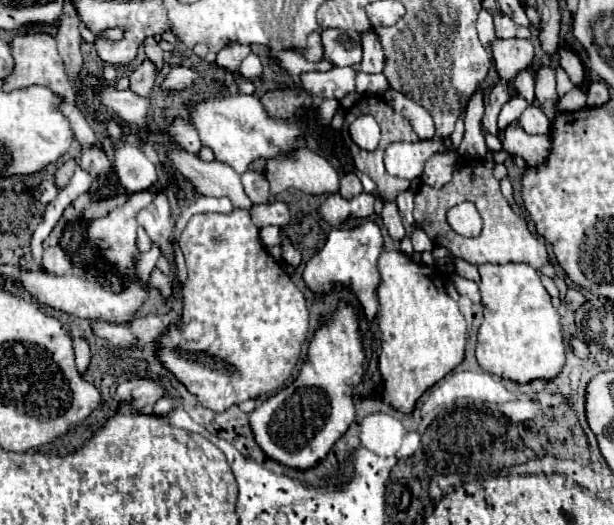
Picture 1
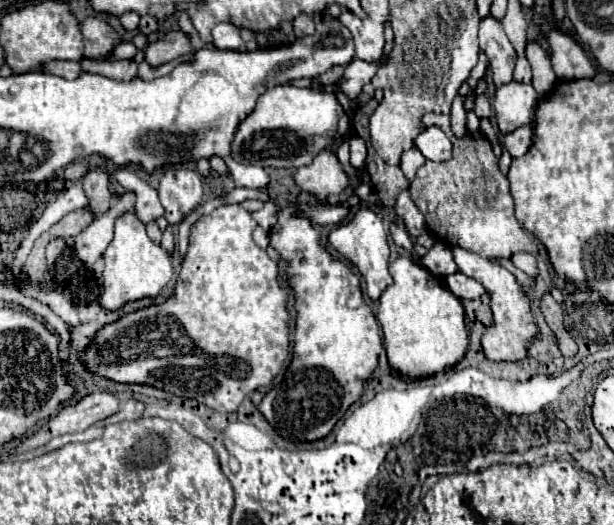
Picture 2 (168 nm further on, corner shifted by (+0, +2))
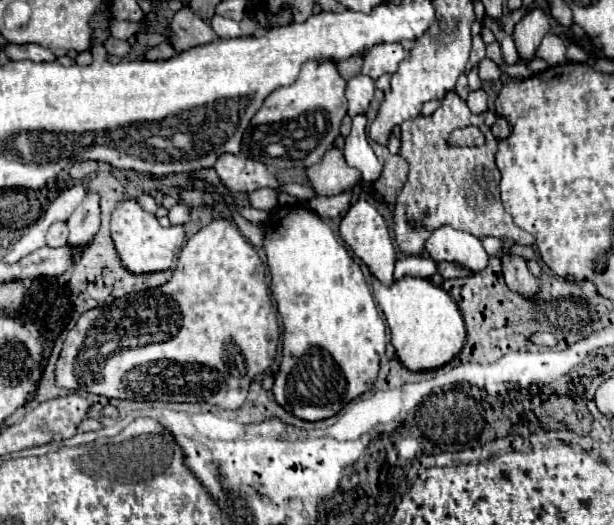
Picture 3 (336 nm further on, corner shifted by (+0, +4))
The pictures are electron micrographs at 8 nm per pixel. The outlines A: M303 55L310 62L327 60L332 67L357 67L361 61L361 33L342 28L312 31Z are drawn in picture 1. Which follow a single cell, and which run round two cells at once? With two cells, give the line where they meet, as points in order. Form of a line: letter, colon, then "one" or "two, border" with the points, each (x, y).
A: two, border (320, 31), (321, 45), (323, 58)

